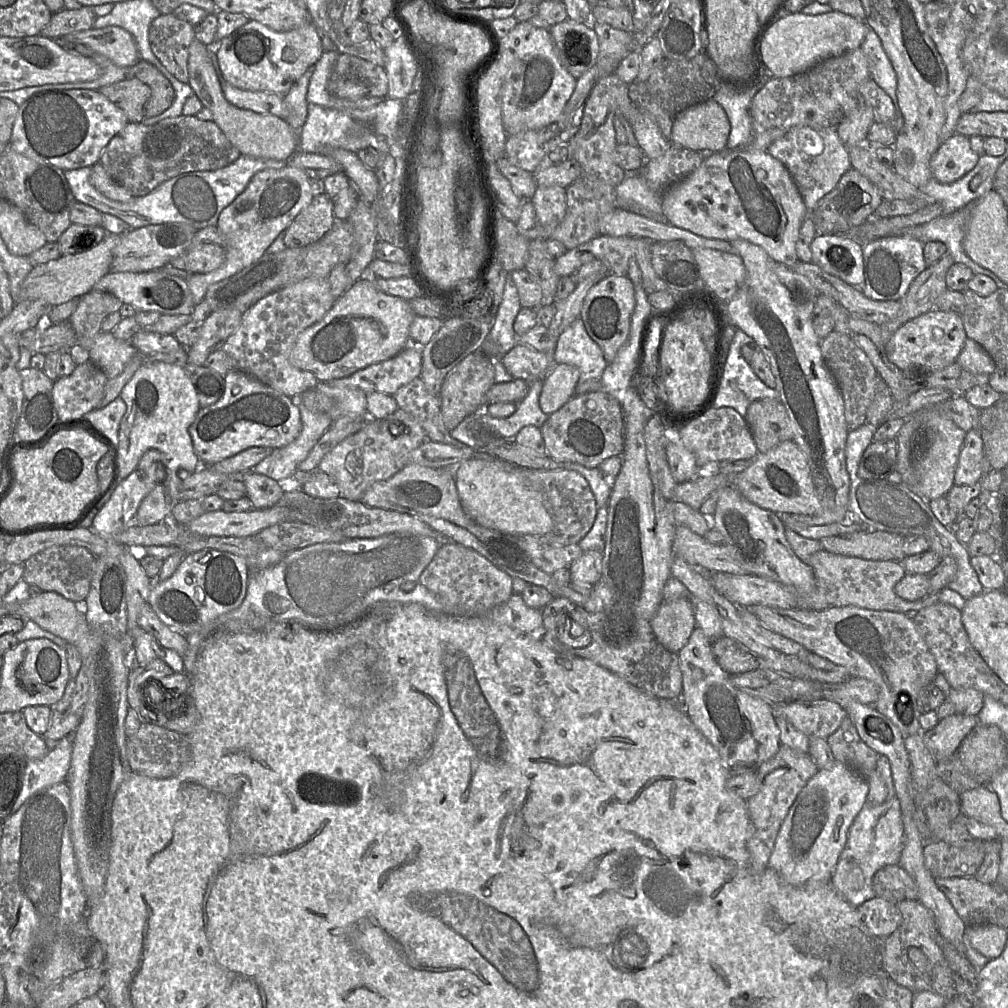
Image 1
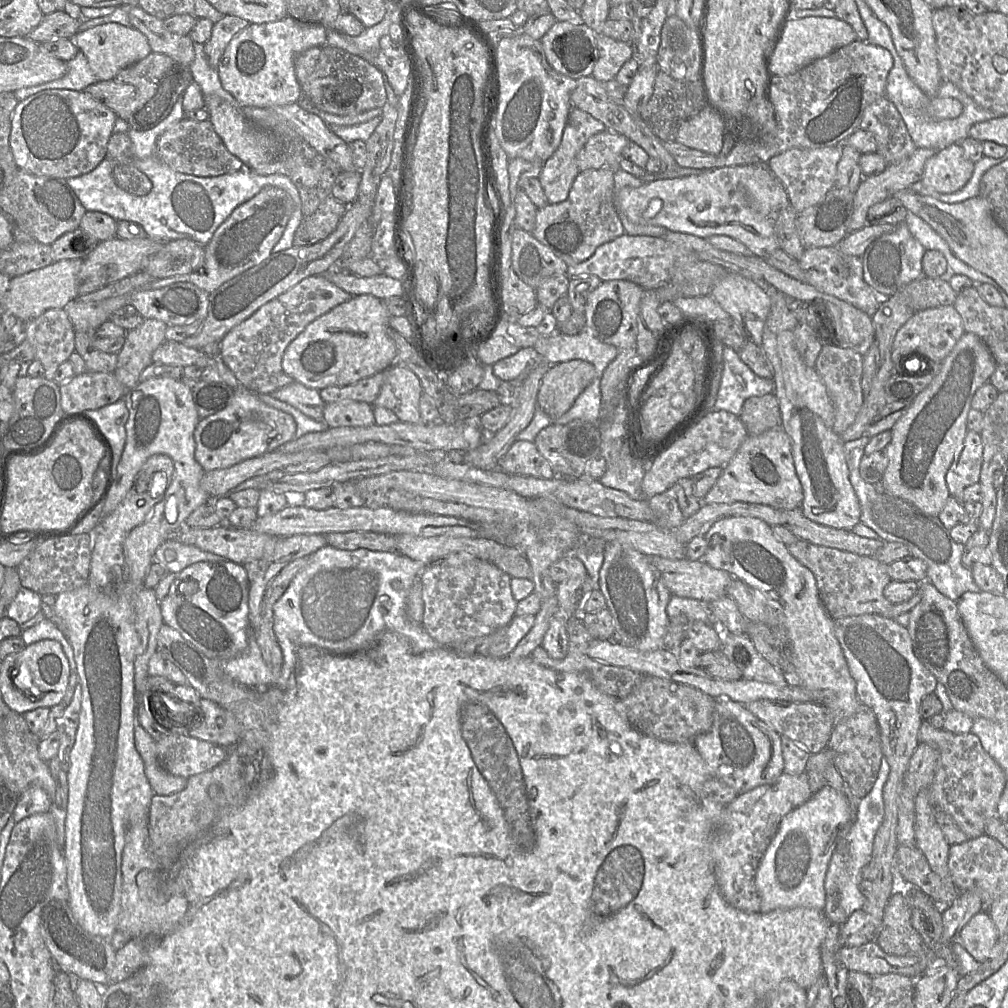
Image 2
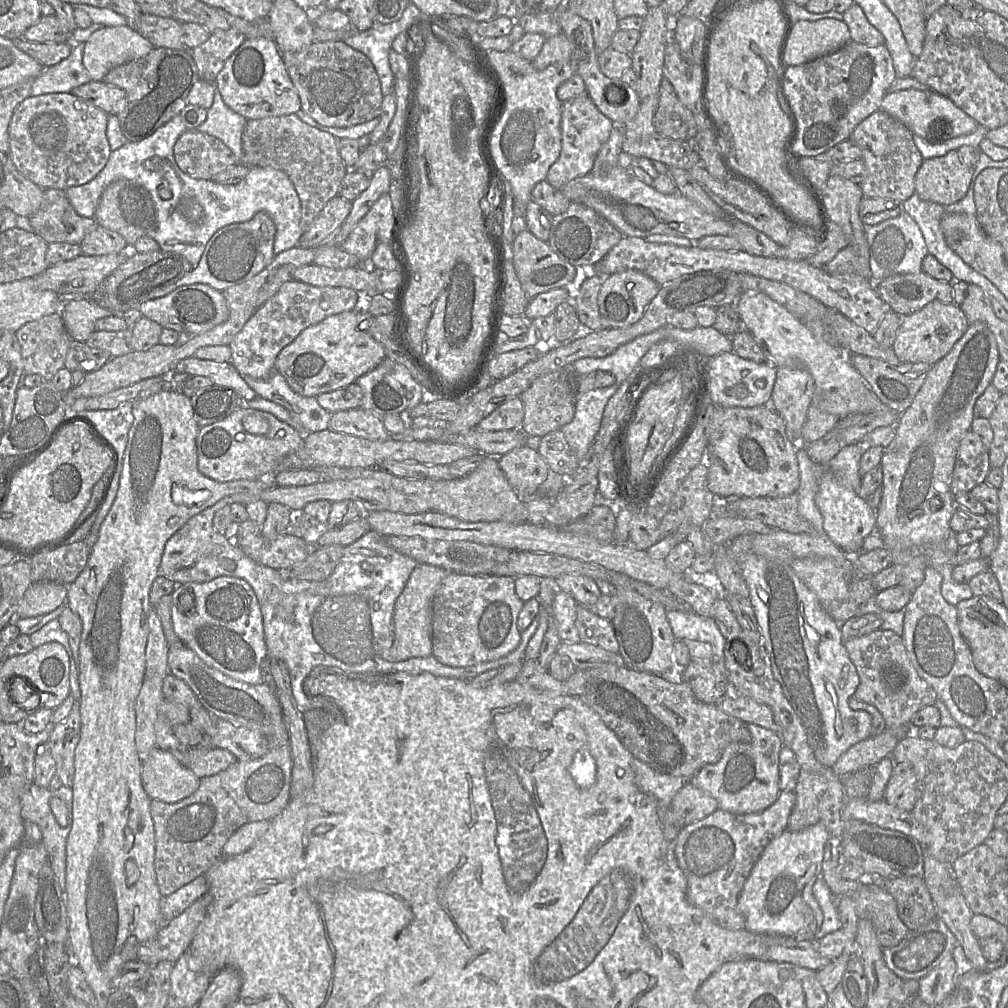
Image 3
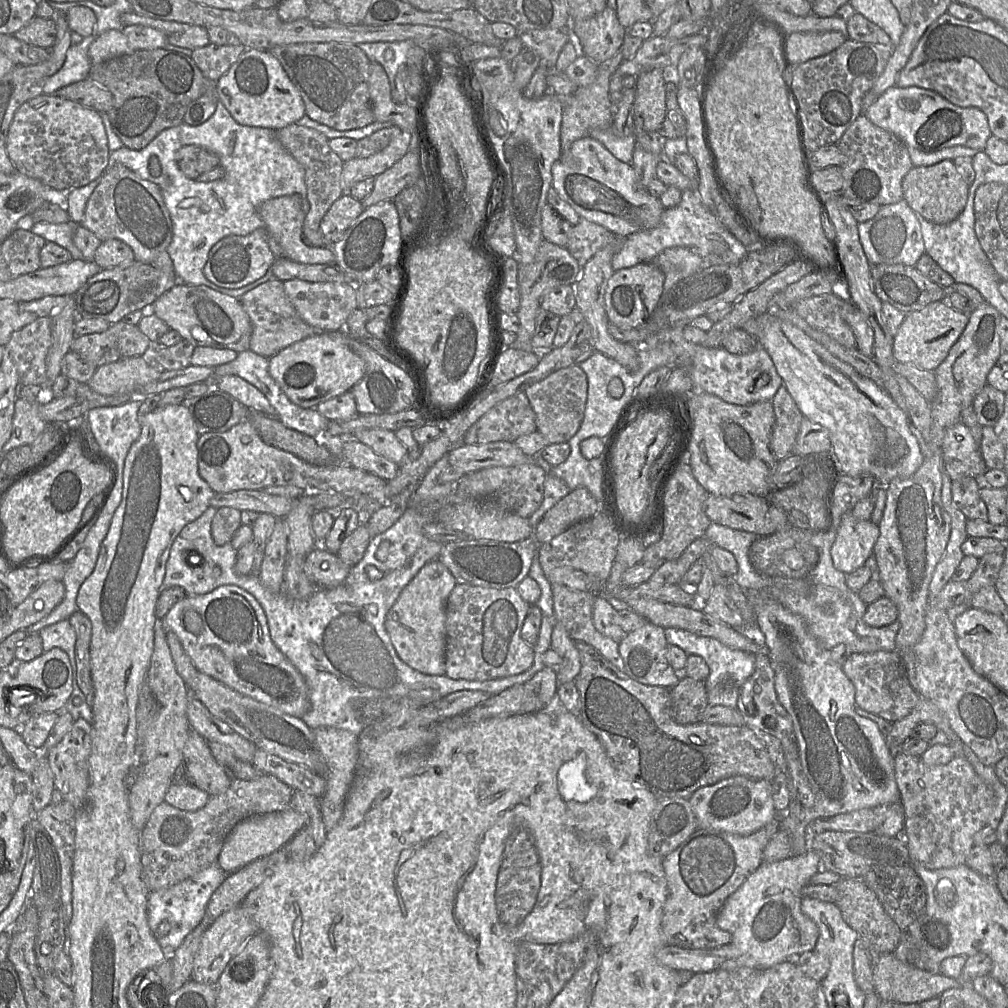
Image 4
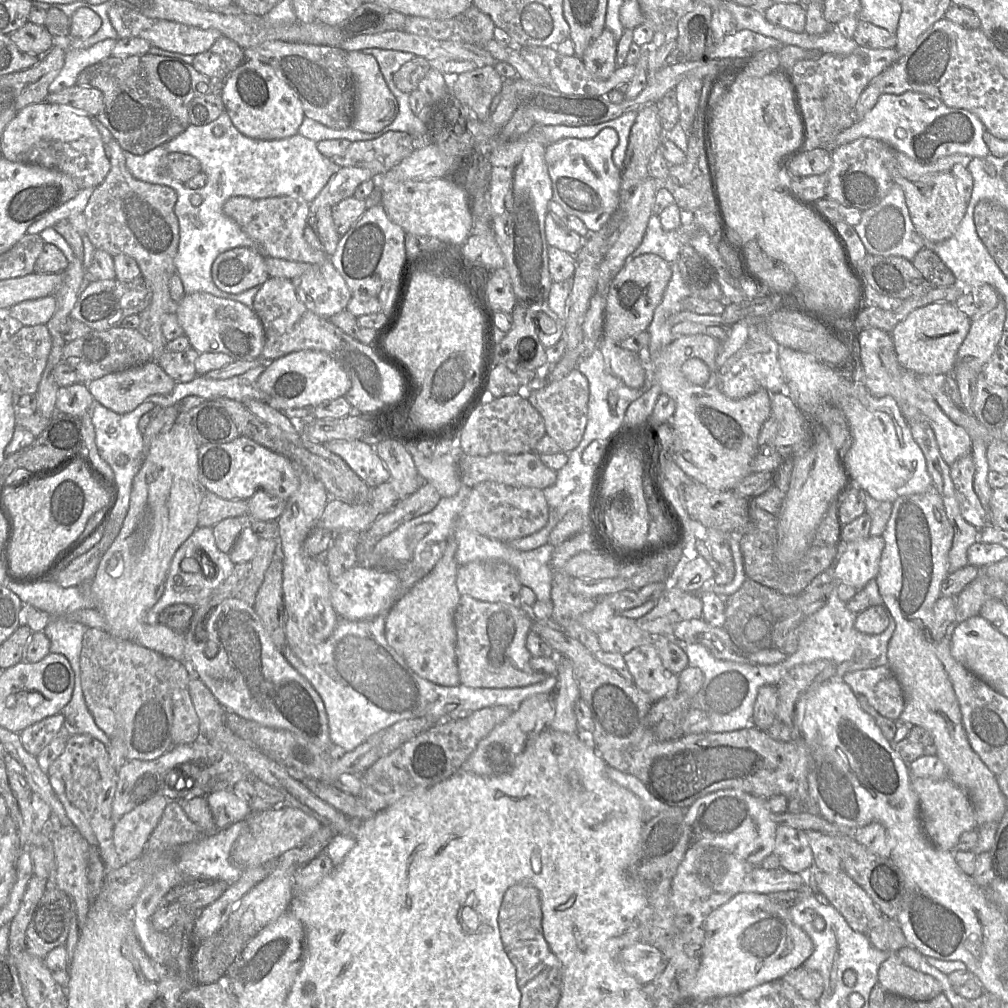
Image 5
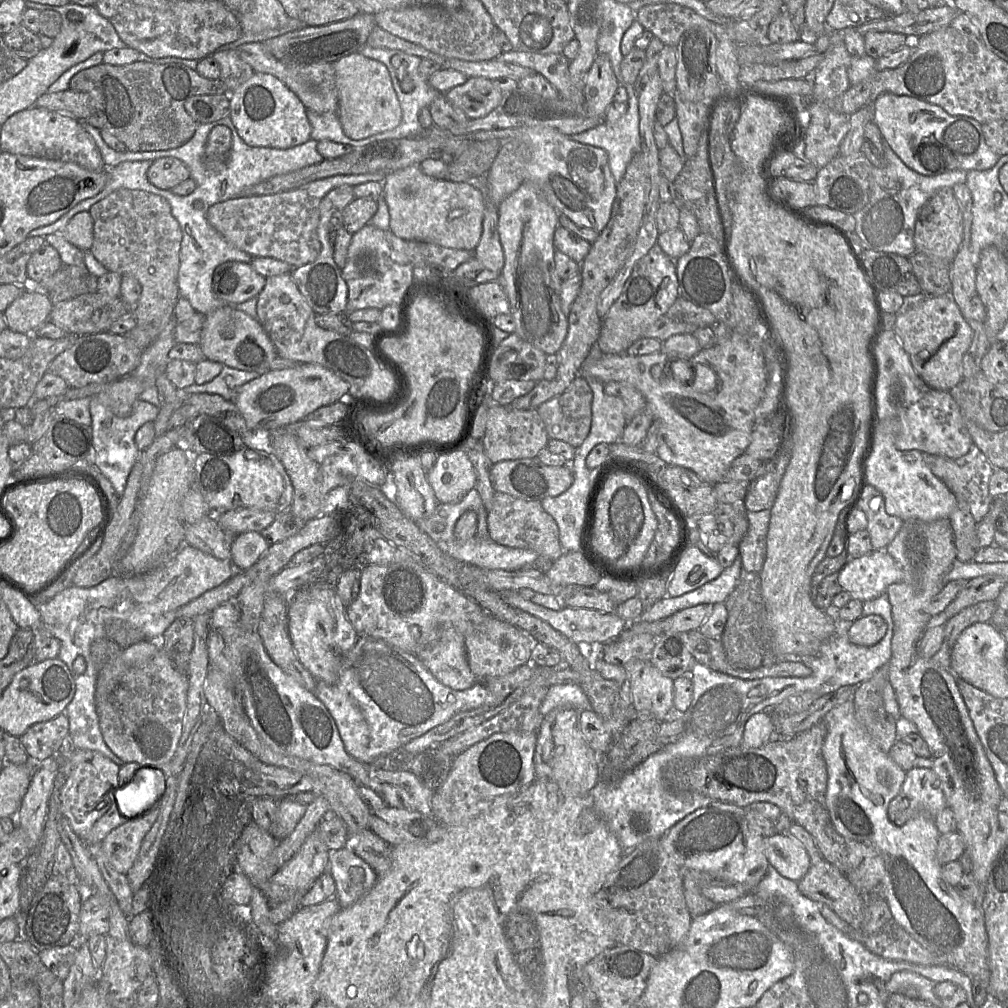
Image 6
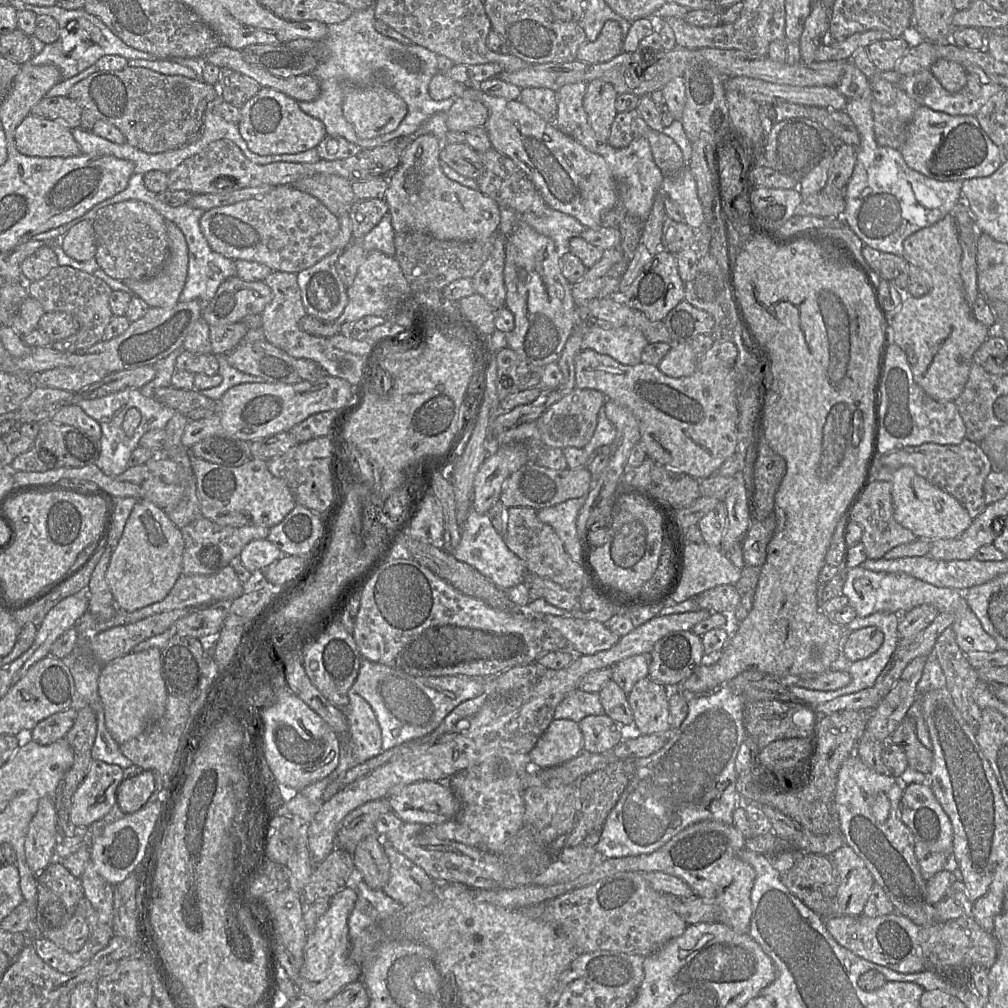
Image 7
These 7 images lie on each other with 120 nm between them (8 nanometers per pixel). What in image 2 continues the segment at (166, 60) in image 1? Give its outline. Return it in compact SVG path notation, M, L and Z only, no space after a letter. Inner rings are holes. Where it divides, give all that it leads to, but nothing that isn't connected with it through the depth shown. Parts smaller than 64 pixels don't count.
M138 4L128 11L131 27L134 27L148 40L152 52L164 54L186 66L195 58L194 42L188 35L178 35L168 31L163 20L152 16Z

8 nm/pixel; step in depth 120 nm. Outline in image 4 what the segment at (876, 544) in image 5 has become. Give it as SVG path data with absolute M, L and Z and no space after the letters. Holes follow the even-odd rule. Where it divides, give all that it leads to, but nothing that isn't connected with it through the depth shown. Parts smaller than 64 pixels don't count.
M851 512L844 514L831 547L834 567L848 575L863 566L866 560L873 554L879 534L879 526L871 520L859 520L855 518Z

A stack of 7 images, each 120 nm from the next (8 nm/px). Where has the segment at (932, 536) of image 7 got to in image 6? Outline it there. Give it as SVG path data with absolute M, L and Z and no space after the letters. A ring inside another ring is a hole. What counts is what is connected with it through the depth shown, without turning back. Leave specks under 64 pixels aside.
M896 417L878 420L873 451L866 468L867 483L883 495L886 513L902 521L947 519L956 507L955 495L931 472L921 451L901 451L895 447L899 431L900 422Z

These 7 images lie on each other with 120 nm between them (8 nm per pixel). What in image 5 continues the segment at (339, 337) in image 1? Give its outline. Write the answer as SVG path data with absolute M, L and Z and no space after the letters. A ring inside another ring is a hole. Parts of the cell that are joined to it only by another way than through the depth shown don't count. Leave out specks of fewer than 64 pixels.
M301 350L273 360L259 376L257 387L267 395L267 403L288 419L297 417L310 420L317 406L325 401L343 397L351 388L351 380L328 354Z

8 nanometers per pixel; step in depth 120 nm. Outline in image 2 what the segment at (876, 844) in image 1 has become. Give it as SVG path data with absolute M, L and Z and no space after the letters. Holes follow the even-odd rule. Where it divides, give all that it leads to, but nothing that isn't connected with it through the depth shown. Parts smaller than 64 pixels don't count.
M882 757L877 778L873 787L867 795L859 799L853 820L846 833L846 840L849 844L848 854L844 851L834 849L830 858L825 876L825 909L827 920L832 924L843 924L855 909L861 909L866 902L866 897L861 893L859 885L863 880L861 876L862 868L870 863L873 842L876 832L884 817L883 788L888 779L890 767L887 760Z

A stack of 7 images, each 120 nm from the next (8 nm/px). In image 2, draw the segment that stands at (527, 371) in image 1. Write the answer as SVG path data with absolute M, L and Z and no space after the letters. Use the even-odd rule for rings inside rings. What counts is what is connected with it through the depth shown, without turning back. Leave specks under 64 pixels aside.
M521 347L514 355L494 363L493 373L502 381L512 381L526 376L540 360L541 357L533 347Z

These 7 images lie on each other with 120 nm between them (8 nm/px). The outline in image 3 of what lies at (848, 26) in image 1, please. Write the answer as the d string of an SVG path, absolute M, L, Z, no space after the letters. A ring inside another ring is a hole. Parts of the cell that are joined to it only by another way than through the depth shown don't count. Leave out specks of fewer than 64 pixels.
M800 20L792 28L784 58L789 66L805 64L840 49L850 40L843 20Z

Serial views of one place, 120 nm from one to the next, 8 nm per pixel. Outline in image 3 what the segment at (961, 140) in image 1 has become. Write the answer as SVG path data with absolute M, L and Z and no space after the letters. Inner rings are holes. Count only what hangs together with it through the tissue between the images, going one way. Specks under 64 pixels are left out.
M957 150L924 159L915 176L915 193L920 199L940 205L960 201L967 193L973 170L959 159Z

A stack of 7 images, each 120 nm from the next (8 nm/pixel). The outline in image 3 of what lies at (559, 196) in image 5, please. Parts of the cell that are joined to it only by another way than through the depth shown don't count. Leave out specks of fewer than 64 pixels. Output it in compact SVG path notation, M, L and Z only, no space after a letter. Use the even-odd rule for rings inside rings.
M619 165L607 174L590 172L578 177L561 187L560 191L570 202L594 209L623 236L646 238L654 234L667 234L693 242L705 236L732 236L732 223L729 219L717 218L705 212L677 190L668 195L659 193L653 186L639 180L630 168Z

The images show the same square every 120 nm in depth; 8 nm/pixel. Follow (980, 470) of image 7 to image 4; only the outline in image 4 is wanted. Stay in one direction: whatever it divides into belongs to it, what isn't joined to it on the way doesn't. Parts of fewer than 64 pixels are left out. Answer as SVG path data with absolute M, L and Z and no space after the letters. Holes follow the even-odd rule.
M966 476L952 481L952 498L967 519L988 520L986 503L980 497L981 479Z

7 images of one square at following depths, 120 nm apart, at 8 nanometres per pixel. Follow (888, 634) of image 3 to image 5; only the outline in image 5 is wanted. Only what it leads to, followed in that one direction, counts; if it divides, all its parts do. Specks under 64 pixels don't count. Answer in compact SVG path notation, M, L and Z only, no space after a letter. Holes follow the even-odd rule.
M888 665L846 673L842 680L857 695L864 695L879 714L898 721L905 706L902 688Z

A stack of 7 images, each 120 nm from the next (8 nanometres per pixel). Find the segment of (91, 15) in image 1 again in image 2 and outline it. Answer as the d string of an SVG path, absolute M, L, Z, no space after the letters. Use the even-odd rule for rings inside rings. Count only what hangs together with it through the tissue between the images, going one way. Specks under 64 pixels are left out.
M56 10L44 15L39 25L27 37L36 43L74 38L79 32L81 23L82 19L72 18L65 11Z

